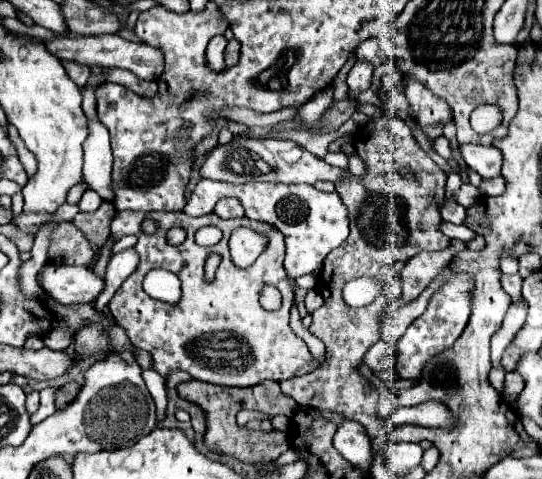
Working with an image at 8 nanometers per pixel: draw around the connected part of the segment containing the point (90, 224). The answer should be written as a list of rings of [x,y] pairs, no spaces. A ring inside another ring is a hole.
[[[102,202],[102,206],[92,212],[92,214],[76,214],[76,218],[72,220],[72,224],[86,236],[86,240],[90,240],[90,248],[94,248],[94,260],[90,262],[90,268],[94,268],[94,264],[98,262],[102,248],[110,236],[110,220],[114,218],[116,210],[110,202]]]

